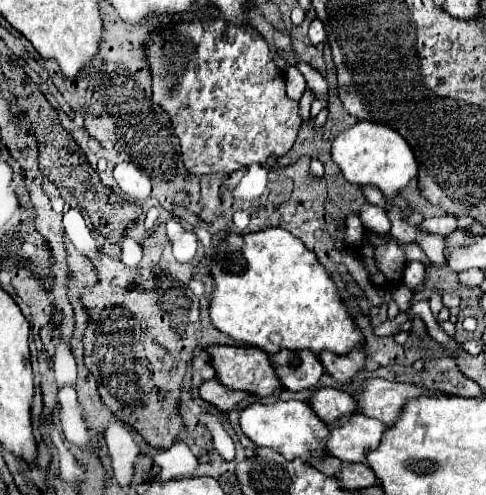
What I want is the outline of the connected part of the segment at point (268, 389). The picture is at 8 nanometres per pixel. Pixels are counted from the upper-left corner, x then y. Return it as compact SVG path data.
M207 346L207 354L211 358L211 366L215 368L215 376L221 384L233 390L245 390L249 394L257 394L261 398L273 394L281 388L277 374L269 362L269 354L253 346Z

